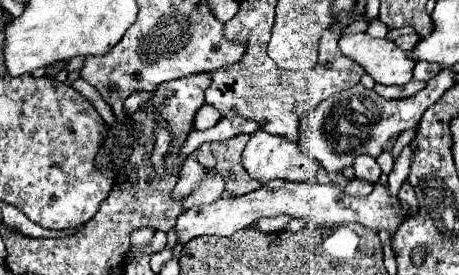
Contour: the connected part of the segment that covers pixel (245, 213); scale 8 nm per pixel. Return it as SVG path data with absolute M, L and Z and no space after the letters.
M287 182L281 190L267 190L259 188L251 194L243 194L237 198L219 198L211 204L201 204L197 208L191 208L183 212L177 218L177 242L187 244L193 238L215 234L215 236L233 236L237 230L247 228L251 222L263 218L263 216L277 216L277 214L289 214L293 218L303 218L307 224L319 224L319 226L335 226L335 224L347 224L347 222L359 222L375 232L387 230L395 232L397 226L407 218L407 206L401 204L397 198L389 196L389 190L377 184L373 192L365 198L353 198L345 196L337 186L333 184L313 184L313 182Z

